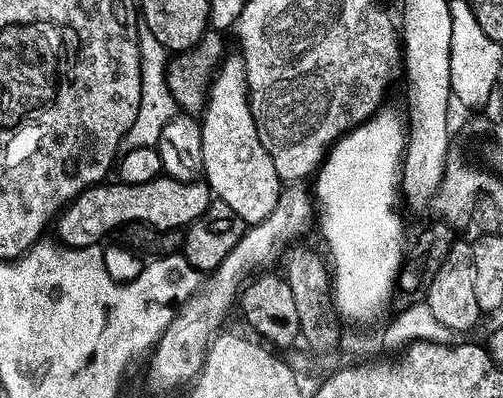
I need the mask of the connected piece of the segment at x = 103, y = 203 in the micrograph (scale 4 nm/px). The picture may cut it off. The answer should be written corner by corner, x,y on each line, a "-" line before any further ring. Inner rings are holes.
159,176
138,185
112,182
83,192
64,209
57,222
60,243
68,248
96,247
107,234
131,224
146,224
158,231
178,231
202,218
212,204
213,193
203,182
178,182

